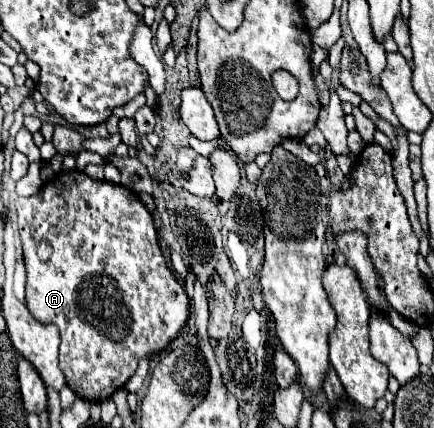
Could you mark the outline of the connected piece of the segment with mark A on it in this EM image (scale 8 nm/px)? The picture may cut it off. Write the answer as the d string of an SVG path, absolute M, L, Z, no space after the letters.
M63 170L59 172L53 182L45 184L39 194L29 198L17 198L17 216L19 216L19 232L23 242L23 256L27 266L27 286L25 286L25 304L35 320L41 324L55 324L61 332L61 350L59 350L59 364L67 378L67 386L83 400L89 402L101 402L105 398L111 398L119 388L125 386L125 382L133 376L137 370L137 362L143 356L151 356L159 350L163 350L185 326L189 318L189 296L181 282L173 276L171 268L167 266L167 260L159 248L157 230L153 224L151 212L141 204L137 194L127 190L125 186L111 184L105 180L91 180L87 174L79 170Z

